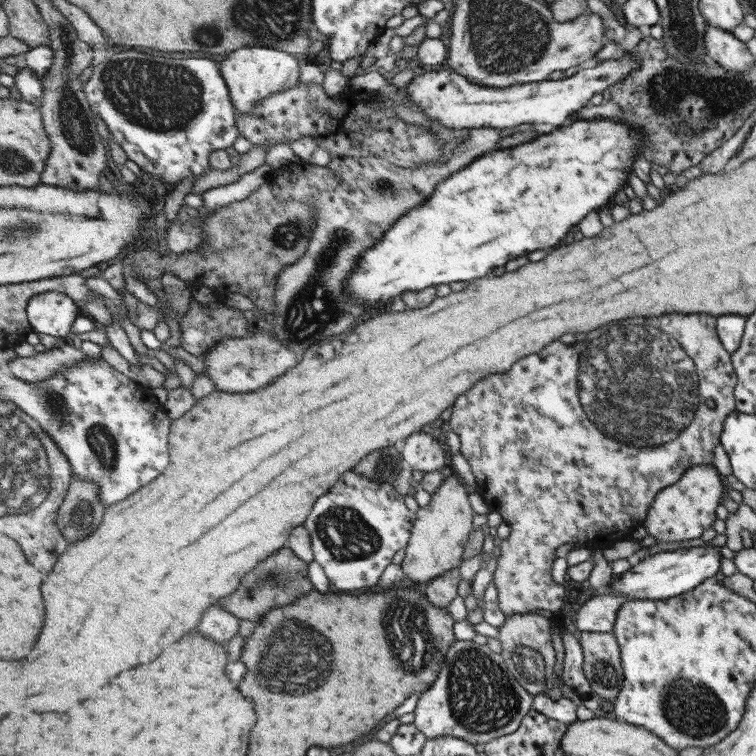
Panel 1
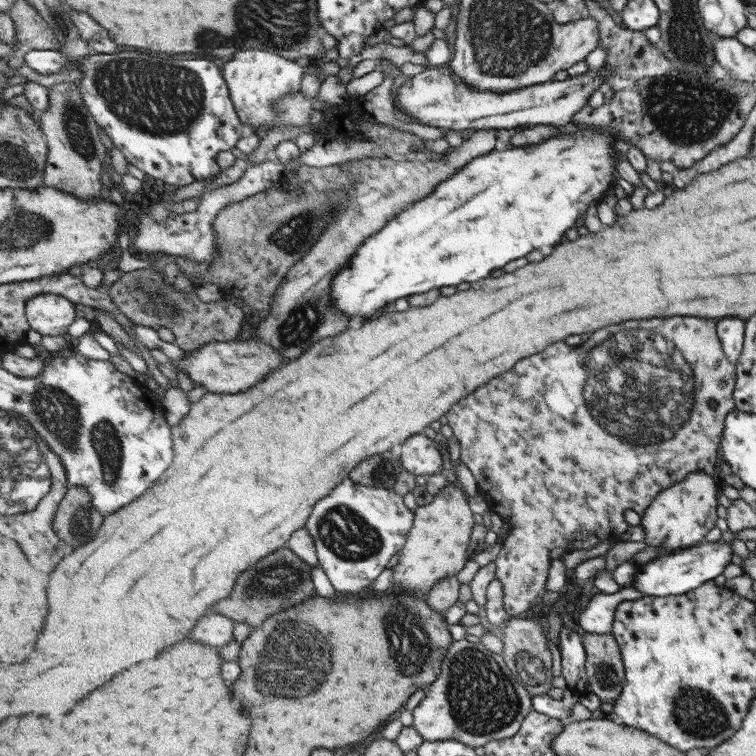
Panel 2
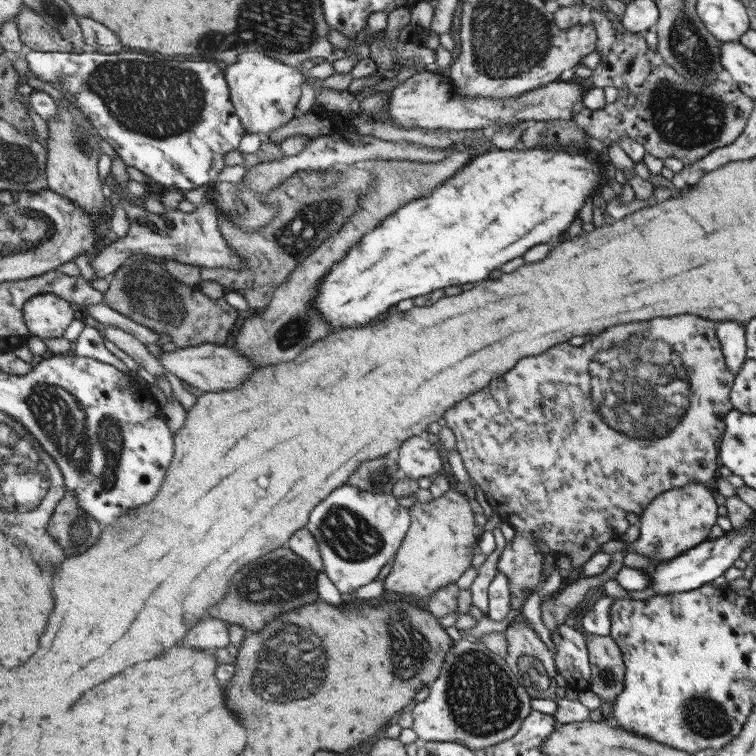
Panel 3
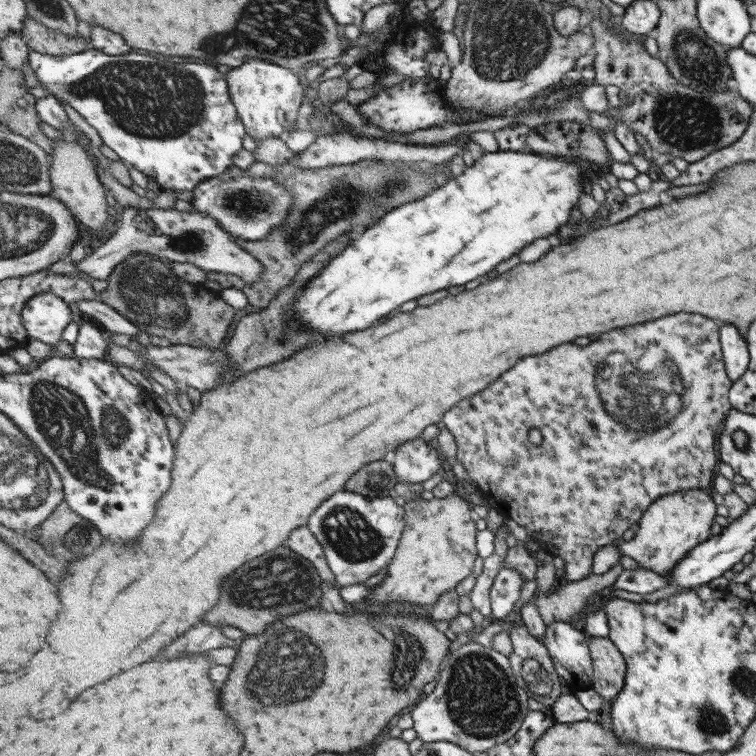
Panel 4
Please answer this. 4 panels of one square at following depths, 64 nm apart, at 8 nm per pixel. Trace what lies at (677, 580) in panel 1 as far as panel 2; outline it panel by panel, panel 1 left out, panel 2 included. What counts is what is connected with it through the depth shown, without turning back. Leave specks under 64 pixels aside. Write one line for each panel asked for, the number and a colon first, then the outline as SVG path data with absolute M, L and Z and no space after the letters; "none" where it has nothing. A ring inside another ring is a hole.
2: M701 542L693 548L681 550L679 554L669 554L669 556L659 556L653 562L635 568L635 590L643 592L643 596L655 596L655 598L667 598L667 596L675 596L675 594L687 594L699 586L703 586L705 582L713 582L719 574L723 574L723 570L727 568L727 564L731 564L735 556L733 550L733 542Z

